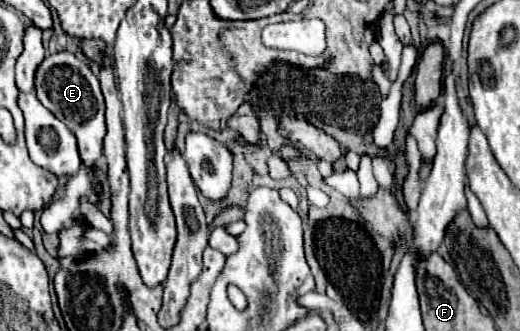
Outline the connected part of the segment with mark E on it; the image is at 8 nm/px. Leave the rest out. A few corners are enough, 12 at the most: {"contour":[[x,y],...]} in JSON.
{"contour":[[69,50],[47,54],[37,100],[97,164],[105,136],[99,78]]}

